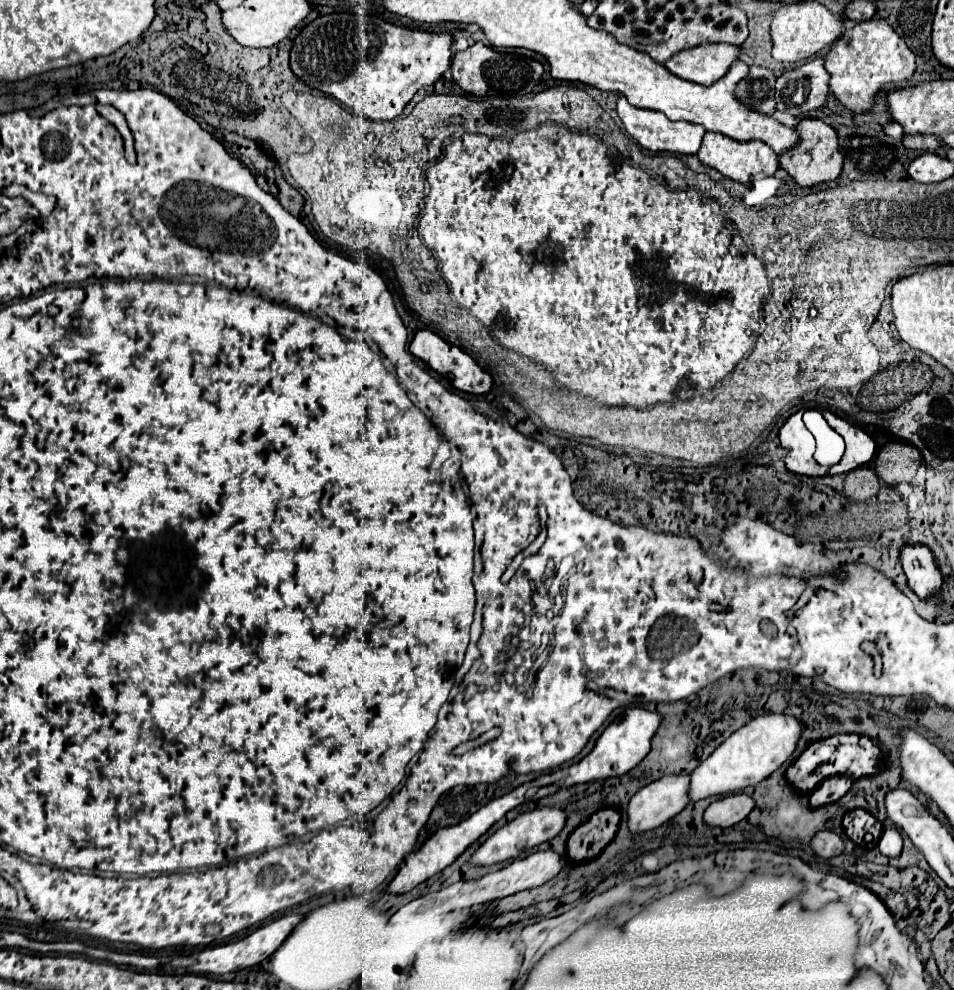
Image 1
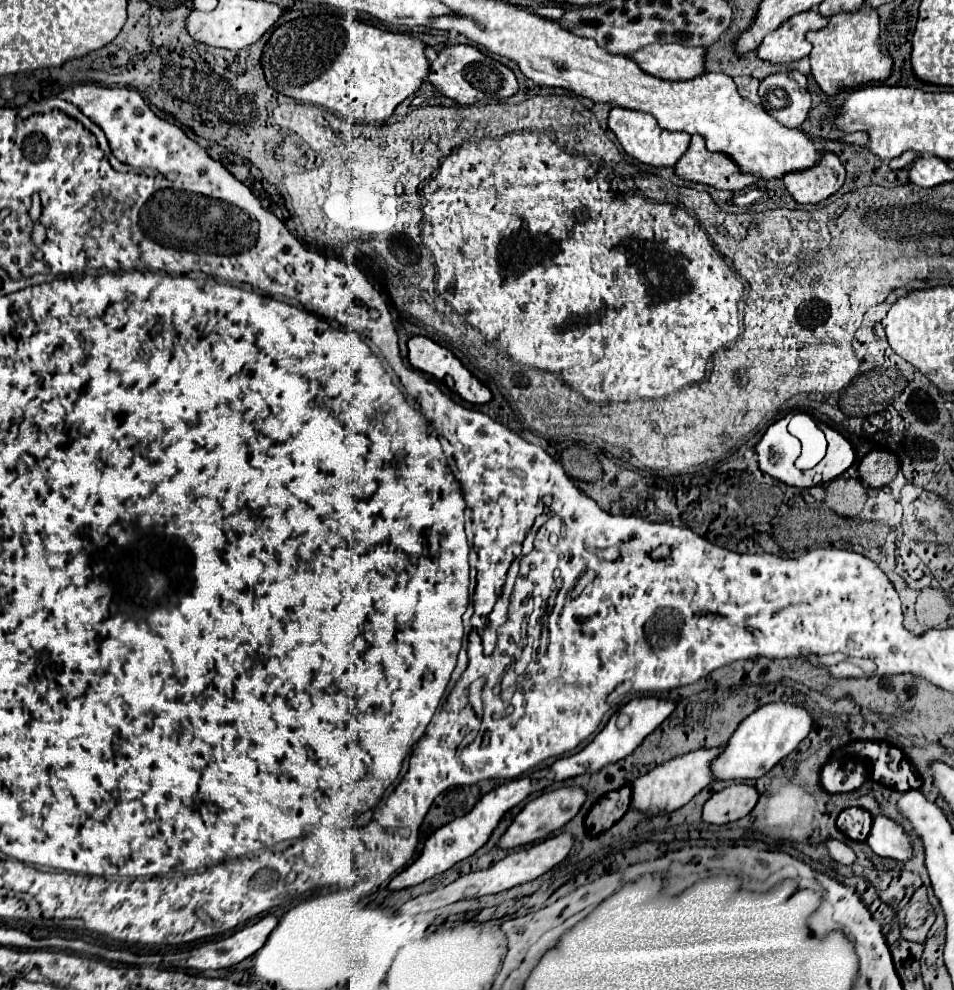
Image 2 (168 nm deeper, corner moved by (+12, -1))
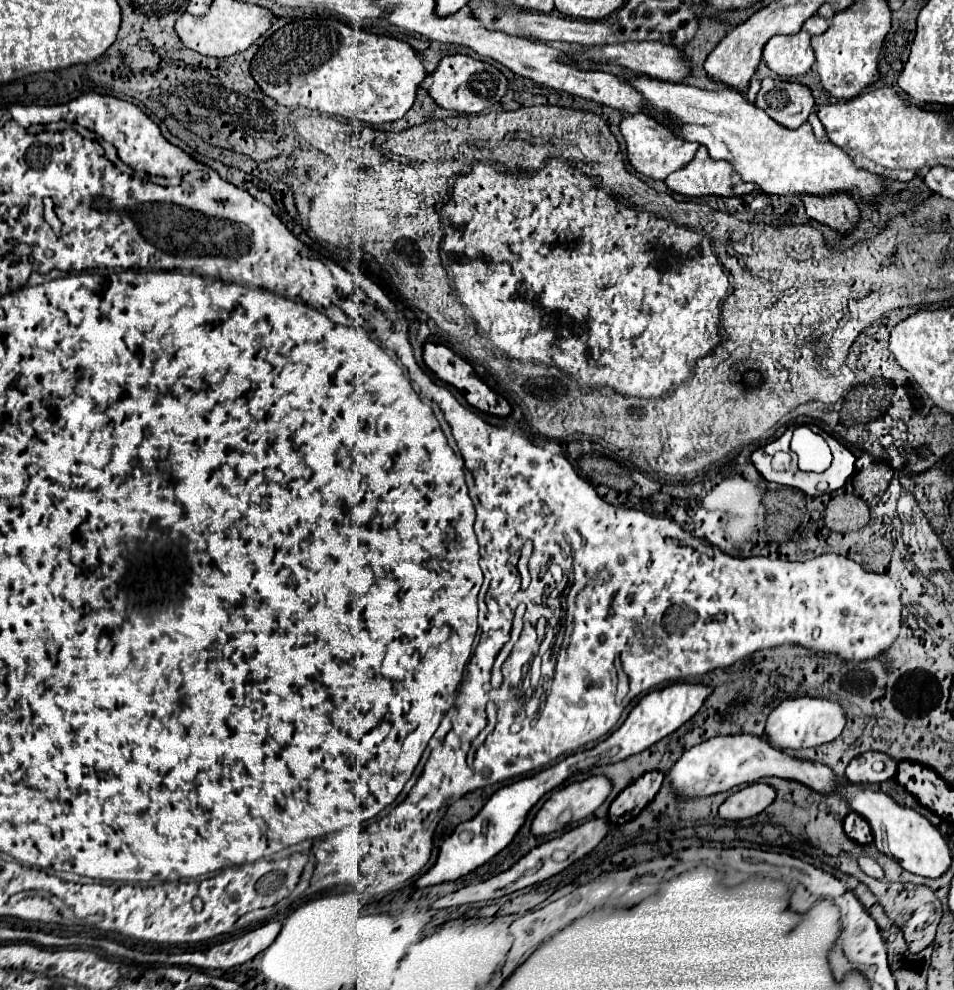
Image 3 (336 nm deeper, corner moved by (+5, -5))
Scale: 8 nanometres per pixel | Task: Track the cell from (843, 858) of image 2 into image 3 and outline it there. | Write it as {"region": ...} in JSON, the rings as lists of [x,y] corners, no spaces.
{"region":[[[859,857],[857,863],[859,863],[863,873],[867,873],[871,877],[877,877],[877,879],[883,879],[883,869],[879,867],[879,863],[875,859],[871,859],[871,857]]]}

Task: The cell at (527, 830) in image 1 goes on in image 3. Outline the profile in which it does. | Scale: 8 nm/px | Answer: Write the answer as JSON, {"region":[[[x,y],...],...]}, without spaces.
{"region":[[[589,777],[585,781],[579,783],[569,783],[565,787],[561,787],[559,791],[551,793],[551,797],[543,803],[543,807],[537,811],[533,823],[531,823],[531,835],[533,837],[543,837],[543,835],[551,835],[555,831],[563,831],[567,825],[579,823],[583,819],[587,819],[589,815],[595,813],[595,809],[607,799],[607,795],[611,793],[611,783],[607,777]]]}

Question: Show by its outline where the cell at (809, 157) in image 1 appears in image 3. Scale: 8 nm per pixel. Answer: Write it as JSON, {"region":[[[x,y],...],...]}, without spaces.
{"region":[[[831,193],[831,197],[801,197],[807,215],[829,225],[839,233],[851,231],[859,217],[857,203],[851,193]]]}

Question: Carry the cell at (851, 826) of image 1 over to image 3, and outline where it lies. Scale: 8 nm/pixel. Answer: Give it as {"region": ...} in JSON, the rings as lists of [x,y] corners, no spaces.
{"region":[[[851,811],[847,817],[845,817],[845,833],[849,839],[853,839],[855,843],[859,845],[867,845],[873,841],[873,833],[869,829],[869,823],[865,817],[861,817],[859,813]]]}

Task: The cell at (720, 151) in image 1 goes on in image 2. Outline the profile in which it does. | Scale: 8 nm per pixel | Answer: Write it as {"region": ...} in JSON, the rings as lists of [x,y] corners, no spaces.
{"region":[[[692,137],[690,149],[674,165],[674,173],[680,179],[730,191],[740,191],[754,183],[754,177],[740,173],[740,169],[736,169],[736,165],[728,161],[728,157],[724,157],[722,153],[708,151],[702,137]]]}

